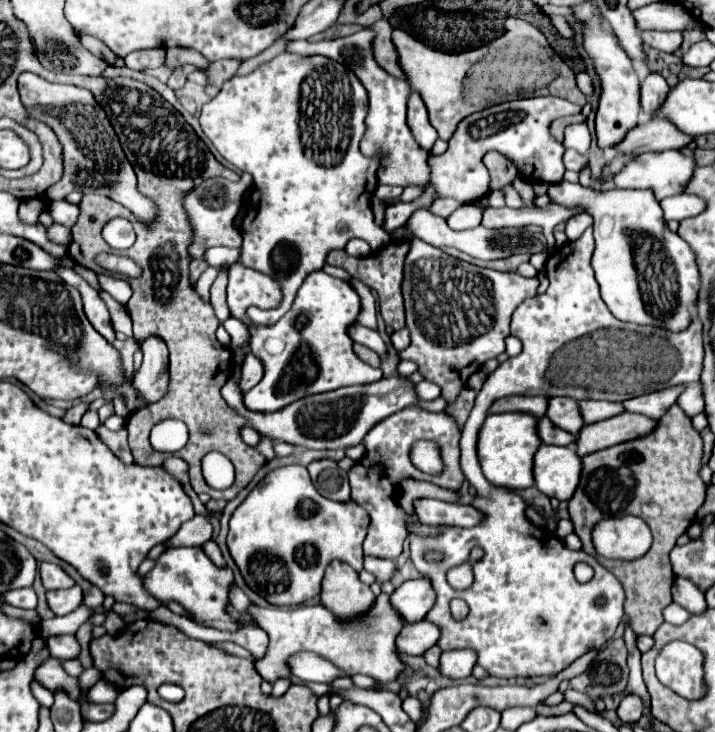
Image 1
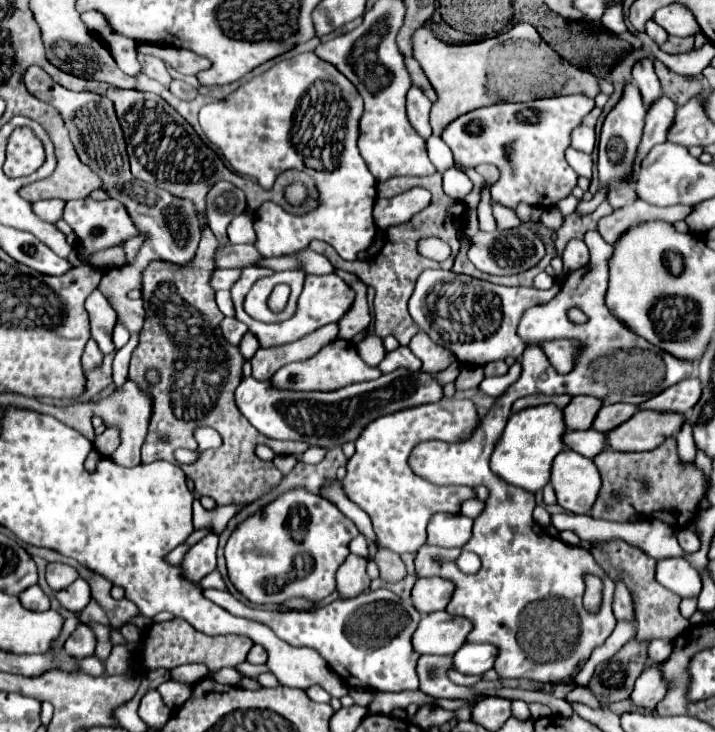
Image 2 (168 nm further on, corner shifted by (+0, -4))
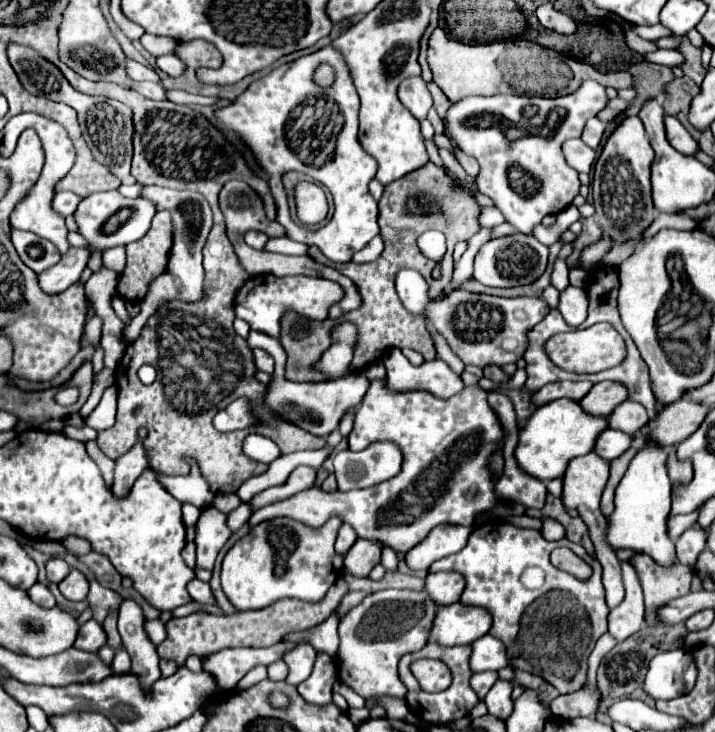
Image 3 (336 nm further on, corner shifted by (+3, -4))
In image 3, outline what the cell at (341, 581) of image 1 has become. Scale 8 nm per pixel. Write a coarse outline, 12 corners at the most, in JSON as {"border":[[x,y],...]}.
{"border":[[357,539],[345,555],[353,577],[367,577],[381,561],[381,545]]}

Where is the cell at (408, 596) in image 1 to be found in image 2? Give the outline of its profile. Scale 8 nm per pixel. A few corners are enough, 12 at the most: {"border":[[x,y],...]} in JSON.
{"border":[[442,577],[418,579],[412,605],[422,615],[442,611],[454,585]]}

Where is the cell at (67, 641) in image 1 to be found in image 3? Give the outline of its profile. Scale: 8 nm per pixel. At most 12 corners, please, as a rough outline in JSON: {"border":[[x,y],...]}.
{"border":[[95,619],[81,625],[73,647],[99,651],[107,643]]}

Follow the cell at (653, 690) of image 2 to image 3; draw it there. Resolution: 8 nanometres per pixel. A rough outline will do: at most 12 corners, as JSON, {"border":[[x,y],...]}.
{"border":[[689,649],[653,657],[643,689],[675,699],[697,681]]}

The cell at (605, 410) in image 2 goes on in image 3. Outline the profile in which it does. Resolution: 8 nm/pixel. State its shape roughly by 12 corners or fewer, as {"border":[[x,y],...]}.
{"border":[[623,401],[611,415],[609,427],[629,435],[647,427],[643,405]]}

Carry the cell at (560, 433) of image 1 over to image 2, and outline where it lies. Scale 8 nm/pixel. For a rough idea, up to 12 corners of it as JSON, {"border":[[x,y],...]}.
{"border":[[594,429],[568,431],[564,447],[588,459],[606,449],[606,435]]}

